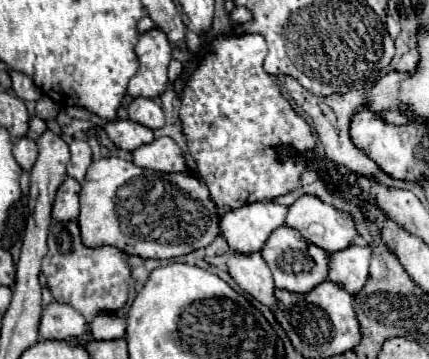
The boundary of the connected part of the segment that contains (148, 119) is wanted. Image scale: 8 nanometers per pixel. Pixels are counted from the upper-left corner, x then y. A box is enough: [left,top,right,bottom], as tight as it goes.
[127,98,165,130]

